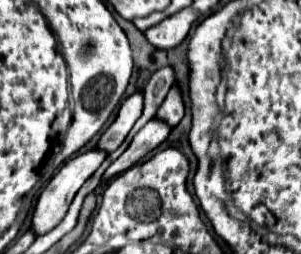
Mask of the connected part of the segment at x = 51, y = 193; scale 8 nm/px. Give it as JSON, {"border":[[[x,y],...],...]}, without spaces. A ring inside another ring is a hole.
{"border":[[[91,149],[91,151],[87,151],[87,153],[81,153],[81,155],[73,157],[73,159],[69,159],[69,161],[61,167],[61,171],[59,171],[59,173],[49,181],[49,185],[43,189],[43,193],[39,195],[39,201],[37,201],[37,205],[35,205],[33,219],[31,219],[31,229],[35,231],[35,235],[43,235],[43,233],[55,229],[55,227],[61,223],[61,219],[65,217],[65,213],[67,213],[67,209],[69,209],[69,205],[71,205],[71,201],[73,201],[77,189],[81,189],[81,185],[99,169],[99,165],[105,161],[105,157],[107,157],[107,153],[103,153],[103,151],[99,151],[99,149]]]}

